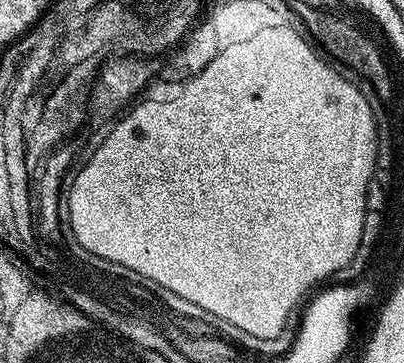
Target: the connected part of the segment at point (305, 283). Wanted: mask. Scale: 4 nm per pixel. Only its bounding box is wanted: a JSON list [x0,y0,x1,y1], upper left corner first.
[64,24,379,340]

